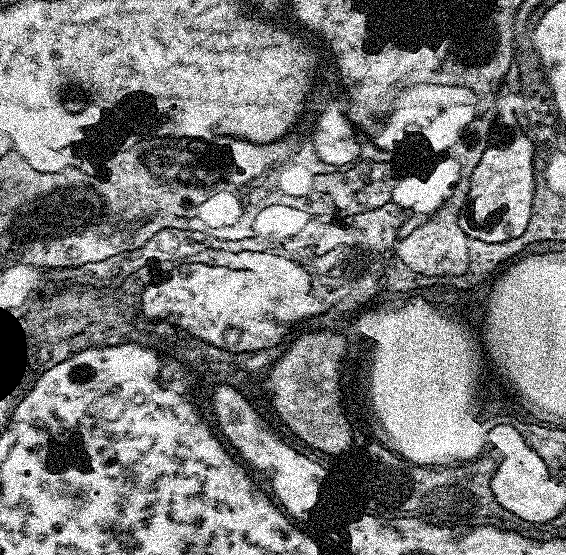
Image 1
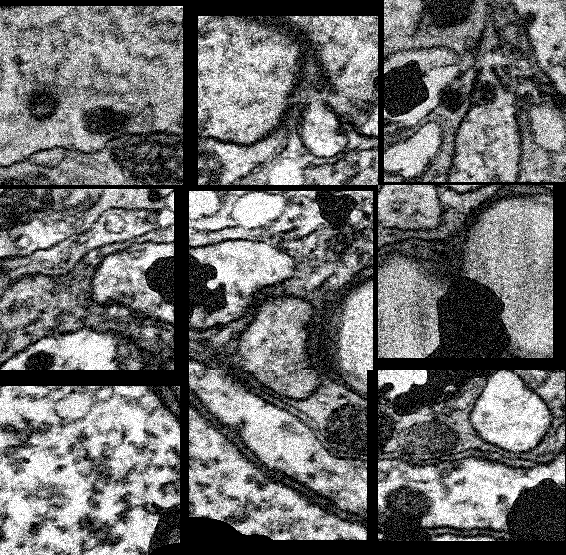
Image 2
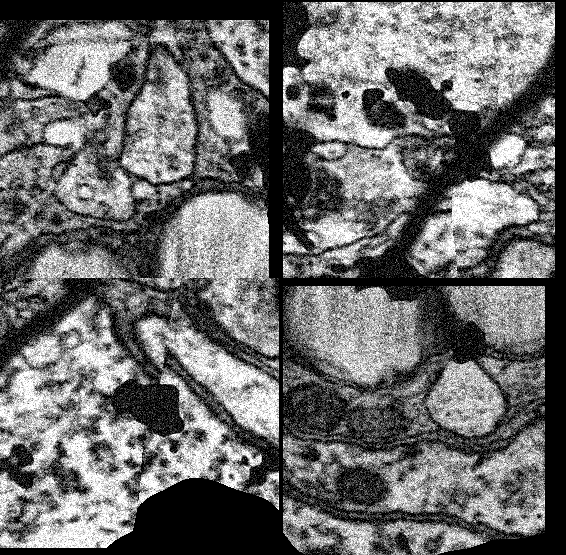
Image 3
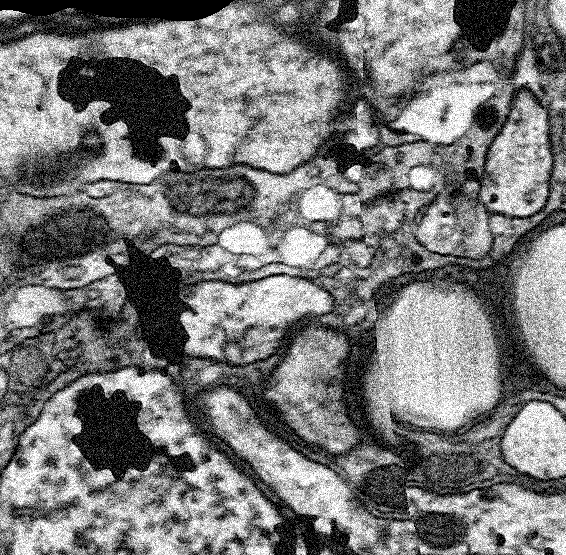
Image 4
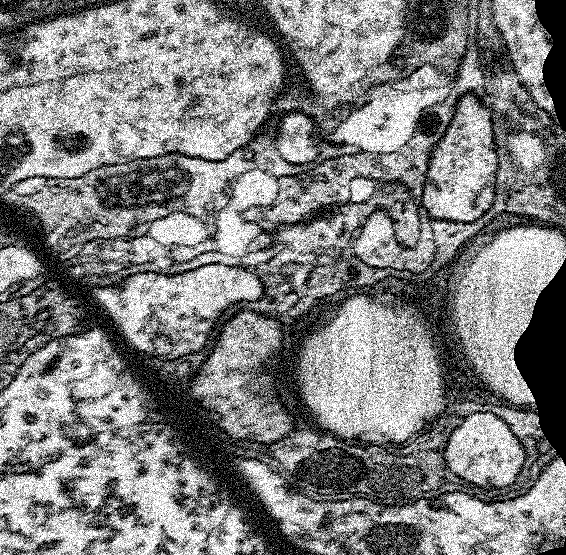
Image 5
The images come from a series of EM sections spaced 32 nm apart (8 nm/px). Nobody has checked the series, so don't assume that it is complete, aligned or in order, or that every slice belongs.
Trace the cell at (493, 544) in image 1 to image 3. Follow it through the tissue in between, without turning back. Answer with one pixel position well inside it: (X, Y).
(530, 488)

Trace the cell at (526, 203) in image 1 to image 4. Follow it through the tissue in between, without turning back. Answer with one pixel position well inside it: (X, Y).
(517, 180)

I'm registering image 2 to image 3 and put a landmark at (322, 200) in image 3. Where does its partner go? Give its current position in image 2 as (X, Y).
(35, 205)

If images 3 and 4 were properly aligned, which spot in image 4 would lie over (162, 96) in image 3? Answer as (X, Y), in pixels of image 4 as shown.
(520, 135)

